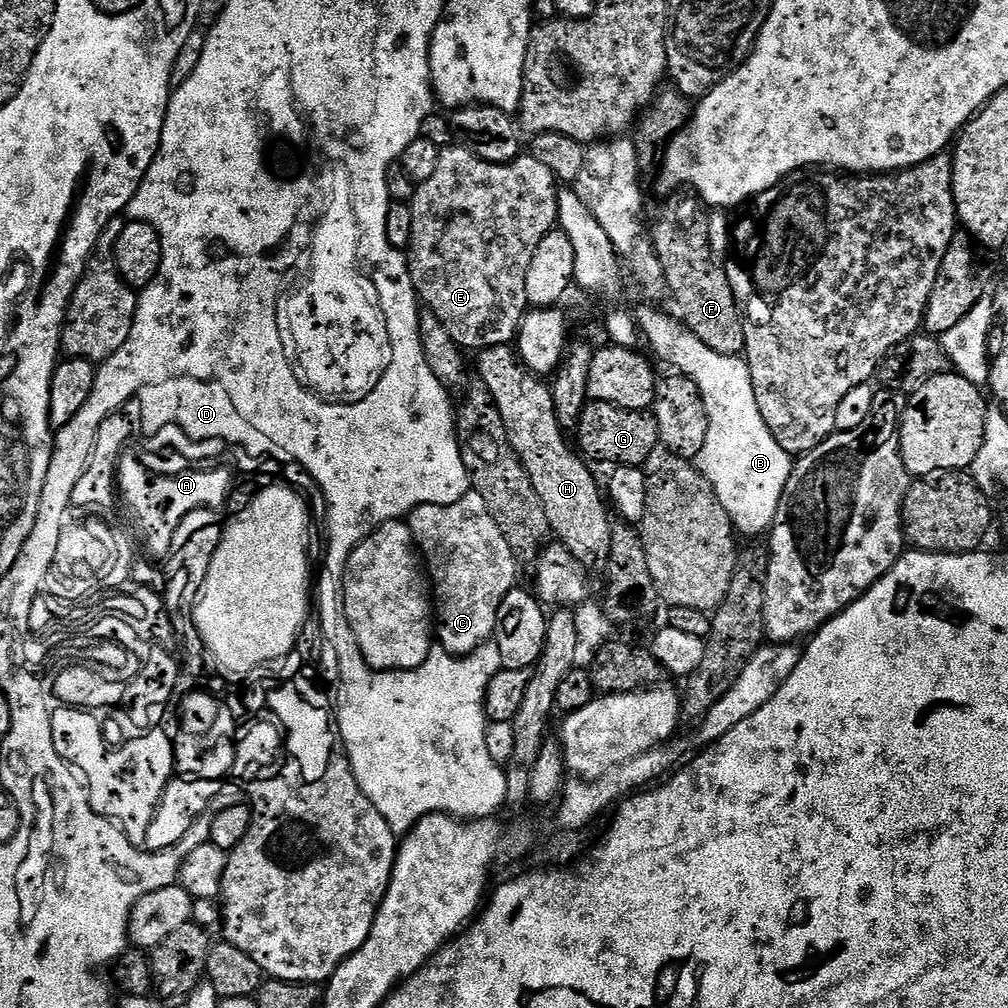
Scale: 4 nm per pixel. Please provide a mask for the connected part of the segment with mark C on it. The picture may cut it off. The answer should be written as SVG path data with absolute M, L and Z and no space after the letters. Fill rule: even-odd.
M465 496L453 504L460 508L460 520L456 520L456 516L448 521L439 520L439 523L456 524L456 532L464 528L464 540L460 540L460 544L456 544L456 540L448 544L448 548L452 548L452 556L440 556L436 564L428 564L432 561L432 552L422 553L432 583L434 622L439 645L443 651L461 658L493 637L501 600L517 585L519 563L489 508L482 506L477 512L471 512L468 504ZM456 552L460 552L460 556L456 556ZM464 552L472 552L472 556L464 556ZM444 572L448 572L448 580L452 580L456 588L440 588ZM460 584L464 584L464 592L460 592Z

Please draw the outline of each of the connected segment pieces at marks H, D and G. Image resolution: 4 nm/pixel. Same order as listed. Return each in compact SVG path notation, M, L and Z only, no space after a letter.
M511 347L486 348L479 356L480 376L484 379L481 380L482 386L496 403L512 451L522 462L542 502L555 539L567 547L587 570L607 569L613 521L608 520L602 488L596 485L591 470L587 468L589 465L577 455L574 448L572 453L571 446L564 441L566 432L556 417L551 387L545 381L543 384L539 375L529 372Z
M181 377L178 380L164 380L161 385L154 385L149 391L144 391L142 397L143 413L140 415L140 428L138 434L154 434L158 428L162 428L168 422L180 422L182 426L186 426L188 434L192 434L194 438L218 437L226 438L226 440L238 440L238 442L246 442L248 450L252 453L261 453L268 447L268 441L260 434L254 434L248 424L244 424L244 418L239 410L234 410L234 402L232 401L231 392L227 392L220 384L214 384L204 380L191 380L188 377Z
M592 400L582 410L574 435L580 439L579 451L589 461L605 460L606 463L612 464L611 466L625 468L643 466L660 444L660 431L656 425L655 415L648 412L631 412L613 404L606 404L601 400Z

